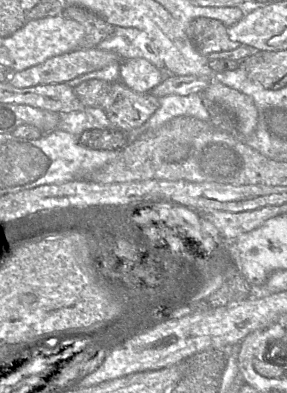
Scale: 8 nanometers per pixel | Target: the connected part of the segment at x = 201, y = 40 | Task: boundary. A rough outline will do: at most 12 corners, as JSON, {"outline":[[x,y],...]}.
{"outline":[[199,17],[189,36],[205,56],[242,44],[219,20]]}

